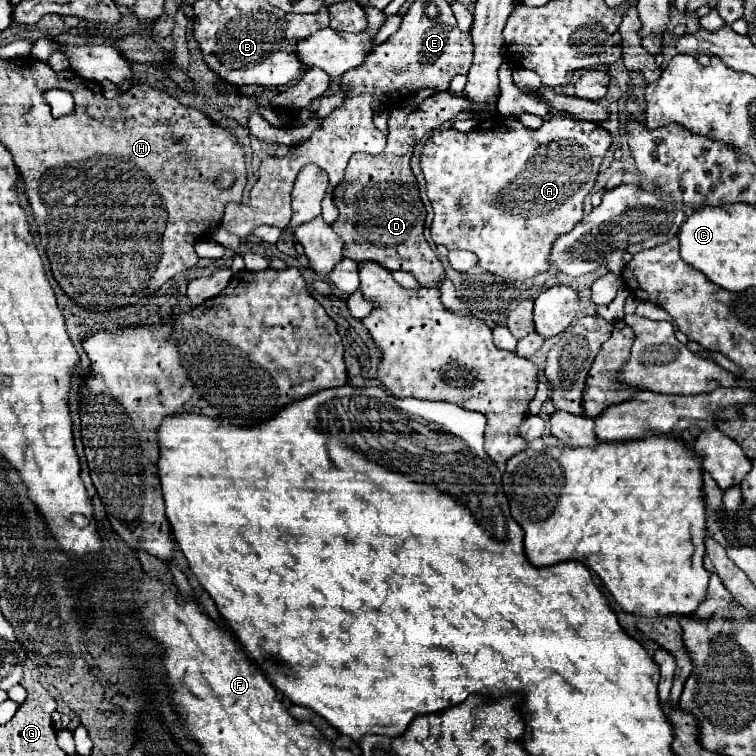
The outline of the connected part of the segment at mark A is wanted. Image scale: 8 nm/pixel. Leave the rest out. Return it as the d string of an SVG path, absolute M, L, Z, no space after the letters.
M498 113L488 115L486 119L478 121L478 125L468 133L460 133L456 129L436 131L426 141L426 145L420 153L420 167L422 167L422 173L426 177L426 191L428 191L428 199L432 203L432 209L434 209L434 219L430 225L432 241L436 245L444 245L446 249L468 249L468 251L476 253L478 265L484 271L500 275L504 279L526 279L526 277L534 277L534 275L546 271L550 267L550 251L552 251L554 241L560 235L570 233L576 227L576 223L582 219L584 197L588 195L588 191L596 183L598 167L600 167L606 151L608 151L608 131L606 129L602 129L600 125L590 123L590 121L574 121L572 117L562 117L562 115L554 115L550 121L544 121L544 125L540 129L534 129L534 131L526 129L516 117L504 117Z

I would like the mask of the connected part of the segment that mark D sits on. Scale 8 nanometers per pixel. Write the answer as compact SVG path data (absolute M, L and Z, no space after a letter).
M434 93L434 95L426 97L424 101L420 101L418 105L410 105L410 103L398 105L390 111L390 117L388 117L390 133L388 133L386 149L380 155L354 153L350 157L342 183L332 191L334 203L340 209L340 217L332 225L332 229L344 239L344 251L342 251L344 257L348 257L356 263L374 261L374 263L386 267L388 271L402 269L402 271L412 273L422 287L434 287L434 289L440 287L440 283L444 281L444 267L424 239L426 209L418 195L418 181L410 169L410 159L412 159L414 147L422 141L422 137L430 137L436 129L448 127L460 111L470 111L470 107L472 107L472 103L468 103L466 97L460 97L456 93Z

